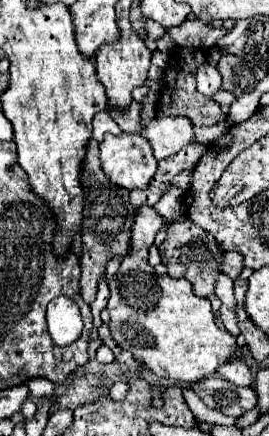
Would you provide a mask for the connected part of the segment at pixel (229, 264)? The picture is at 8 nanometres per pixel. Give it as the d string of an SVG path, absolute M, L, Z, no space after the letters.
M228 251L228 253L224 255L224 261L222 261L222 273L226 273L230 279L238 279L242 267L244 267L244 259L242 259L240 253Z

